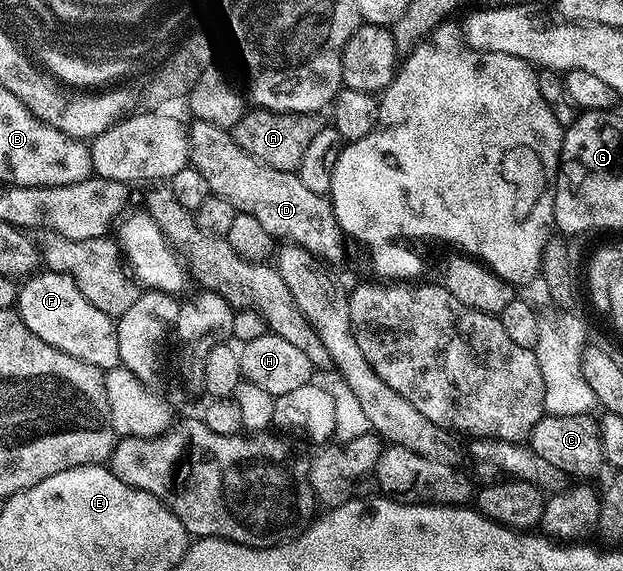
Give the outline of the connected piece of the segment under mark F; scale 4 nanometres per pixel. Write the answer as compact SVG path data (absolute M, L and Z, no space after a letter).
M46 269L32 274L20 286L17 310L21 321L25 321L45 345L53 345L53 349L61 349L61 353L89 361L89 365L100 367L104 373L120 366L116 320L101 313L101 309L77 289L73 277Z

